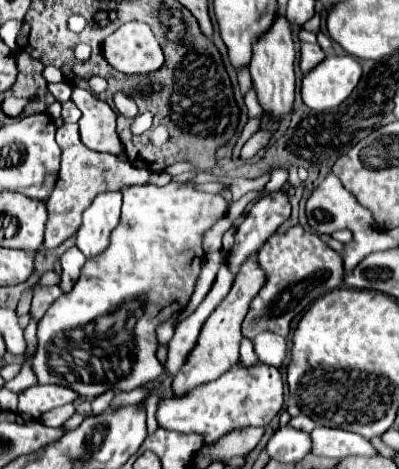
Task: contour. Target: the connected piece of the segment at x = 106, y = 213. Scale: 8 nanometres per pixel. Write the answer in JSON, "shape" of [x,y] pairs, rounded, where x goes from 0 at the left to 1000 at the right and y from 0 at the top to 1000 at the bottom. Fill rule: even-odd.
{"shape":[[[261,409],[246,414],[231,439],[211,452],[211,473],[190,499],[190,525],[216,550],[241,550],[276,525],[276,499],[301,469],[301,439],[301,409]]]}

